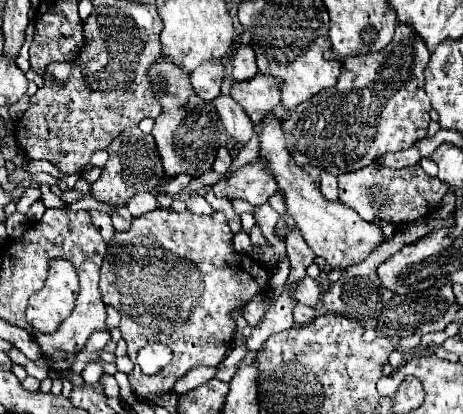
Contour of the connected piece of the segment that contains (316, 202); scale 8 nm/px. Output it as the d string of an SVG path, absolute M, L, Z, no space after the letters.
M271 113L263 121L263 133L261 133L261 157L267 159L267 169L277 179L279 191L285 195L285 205L289 215L293 217L295 225L303 233L305 241L313 249L317 257L323 257L333 269L347 269L351 265L361 263L361 259L367 259L369 253L373 253L381 243L385 243L385 235L381 235L381 229L373 223L363 221L351 207L345 207L343 203L327 201L319 189L315 189L313 179L303 173L301 167L295 165L289 151L285 149L281 123Z

